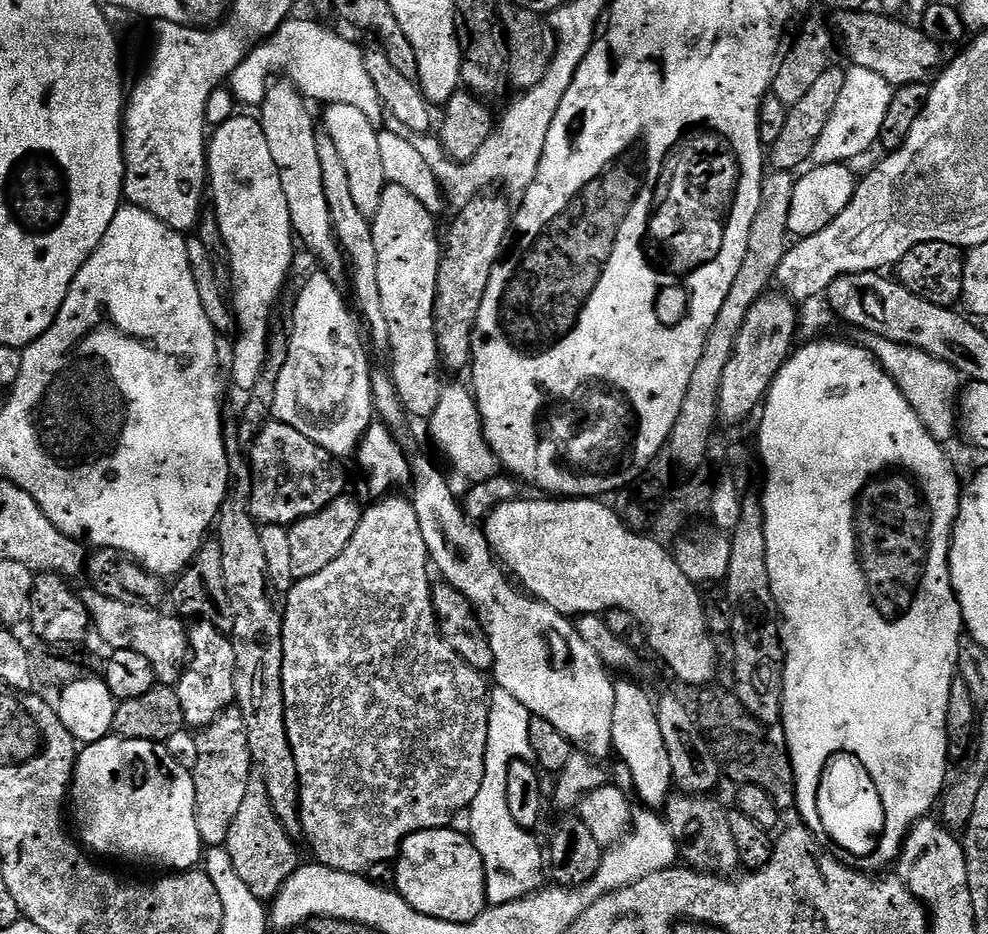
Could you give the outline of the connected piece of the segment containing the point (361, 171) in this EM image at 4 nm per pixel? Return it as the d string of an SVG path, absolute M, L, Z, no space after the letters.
M348 101L332 102L324 114L325 133L331 138L341 155L342 164L349 179L350 194L353 195L354 206L369 218L375 216L381 202L381 194L387 180L381 161L378 145L378 133L368 121L362 110Z

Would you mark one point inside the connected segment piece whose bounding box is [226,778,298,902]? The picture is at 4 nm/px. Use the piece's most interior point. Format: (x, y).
(264, 855)

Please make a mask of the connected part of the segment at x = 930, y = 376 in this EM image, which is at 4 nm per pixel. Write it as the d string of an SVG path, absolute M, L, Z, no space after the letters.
M869 335L867 340L868 351L876 357L888 377L900 387L929 434L941 442L955 437L958 432L957 405L962 389L962 377L954 370L954 366L912 348L909 344L890 342L886 338L873 335Z

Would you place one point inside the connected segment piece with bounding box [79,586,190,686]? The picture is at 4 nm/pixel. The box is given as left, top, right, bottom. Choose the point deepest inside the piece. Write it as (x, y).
(162, 640)

